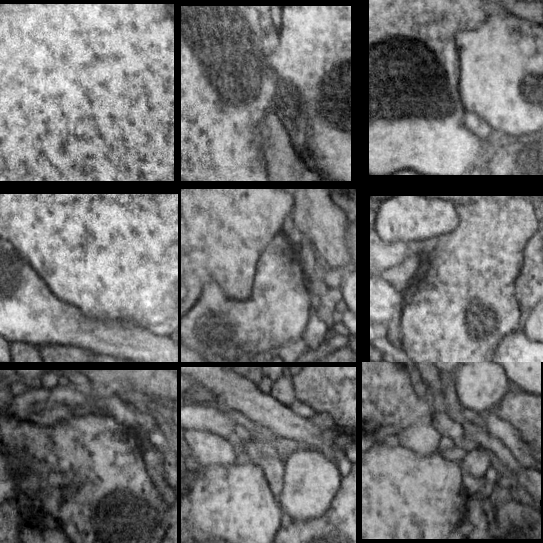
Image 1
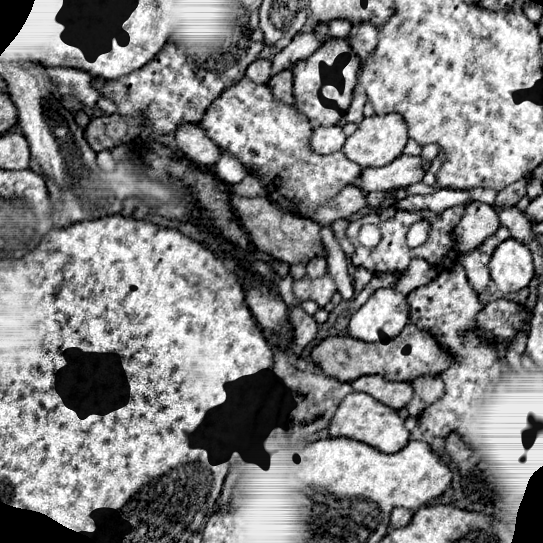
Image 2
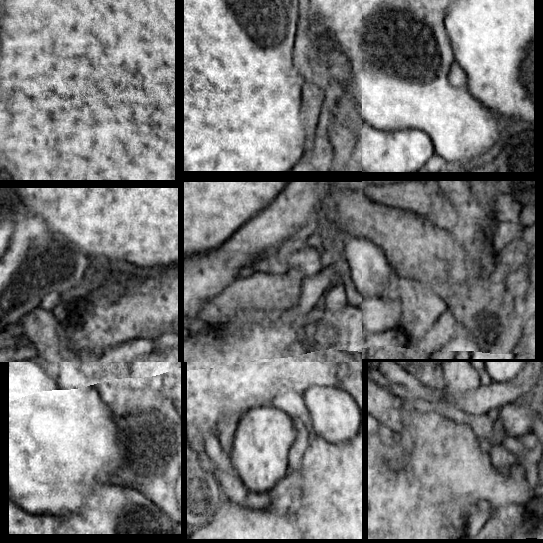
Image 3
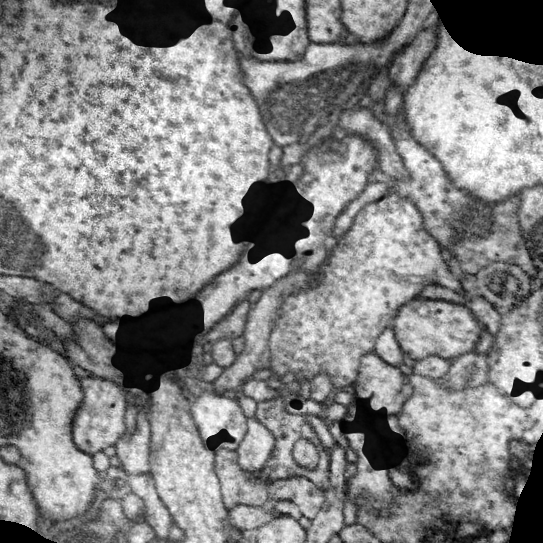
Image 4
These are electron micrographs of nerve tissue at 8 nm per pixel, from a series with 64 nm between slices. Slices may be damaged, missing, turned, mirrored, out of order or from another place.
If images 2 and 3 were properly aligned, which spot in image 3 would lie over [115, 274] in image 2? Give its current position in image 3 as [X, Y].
[105, 202]

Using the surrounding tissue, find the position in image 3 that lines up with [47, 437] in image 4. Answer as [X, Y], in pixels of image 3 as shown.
[428, 105]

